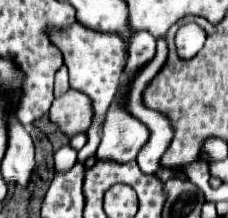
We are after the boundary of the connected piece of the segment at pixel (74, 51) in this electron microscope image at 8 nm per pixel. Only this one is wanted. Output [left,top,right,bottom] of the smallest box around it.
[50,22,126,162]

